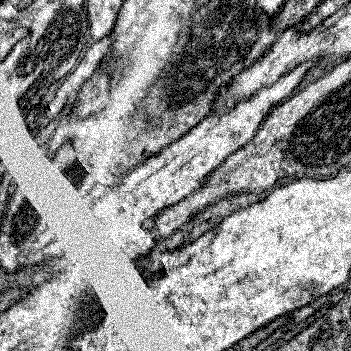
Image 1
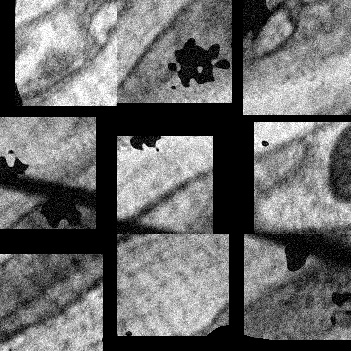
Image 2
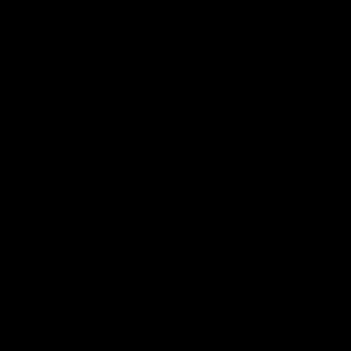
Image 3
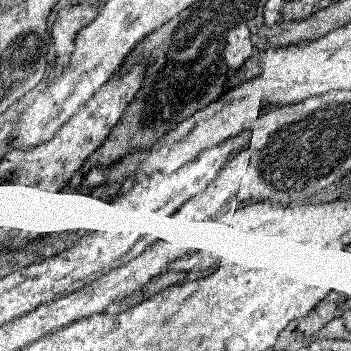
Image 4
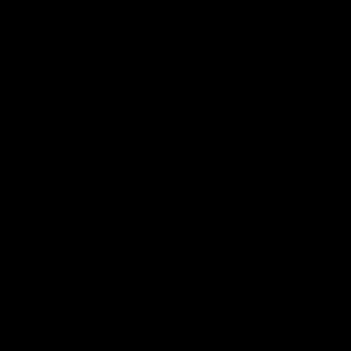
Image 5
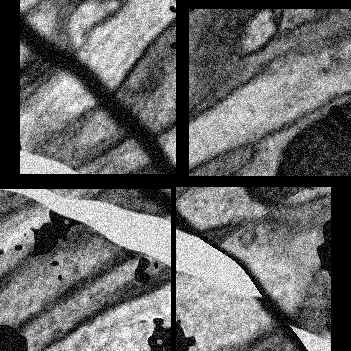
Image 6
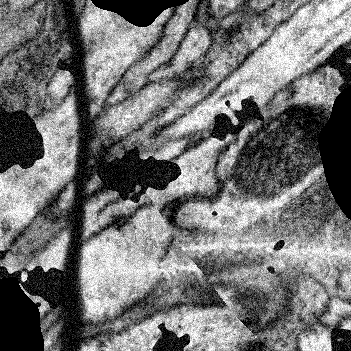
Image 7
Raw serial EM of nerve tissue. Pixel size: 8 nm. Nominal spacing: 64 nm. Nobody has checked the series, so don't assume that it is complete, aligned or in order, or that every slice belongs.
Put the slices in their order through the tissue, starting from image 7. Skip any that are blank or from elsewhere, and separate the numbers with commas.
7, 2, 6, 4, 1

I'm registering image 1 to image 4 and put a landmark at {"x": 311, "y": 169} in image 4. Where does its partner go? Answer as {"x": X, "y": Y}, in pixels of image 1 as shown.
{"x": 335, "y": 148}

